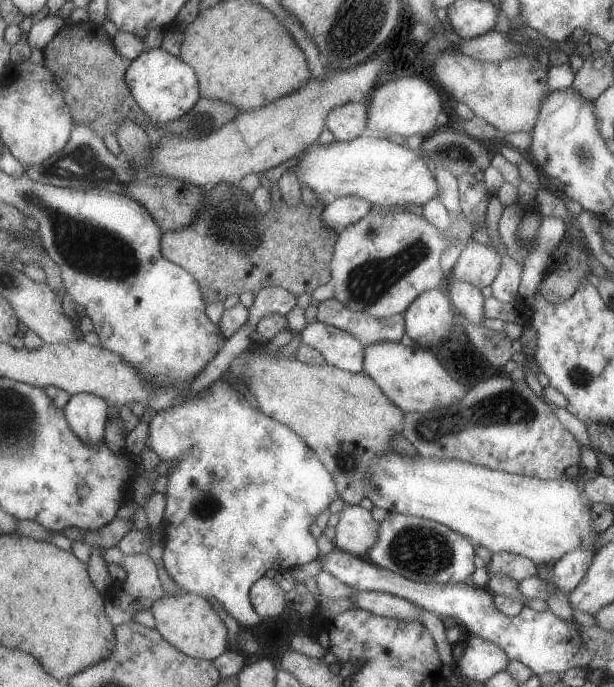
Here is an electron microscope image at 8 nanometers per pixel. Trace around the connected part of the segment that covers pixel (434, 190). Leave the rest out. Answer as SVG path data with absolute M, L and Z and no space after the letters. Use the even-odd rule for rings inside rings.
M371 132L350 142L337 139L330 144L317 142L312 144L300 156L300 159L300 163L293 168L298 172L300 182L302 185L306 184L314 188L322 197L332 195L339 198L356 194L370 200L372 204L382 207L411 204L418 204L423 207L436 194L439 194L439 185L434 177L433 167L420 154L410 149L408 145L402 146L398 142L388 140L388 137L380 137Z

